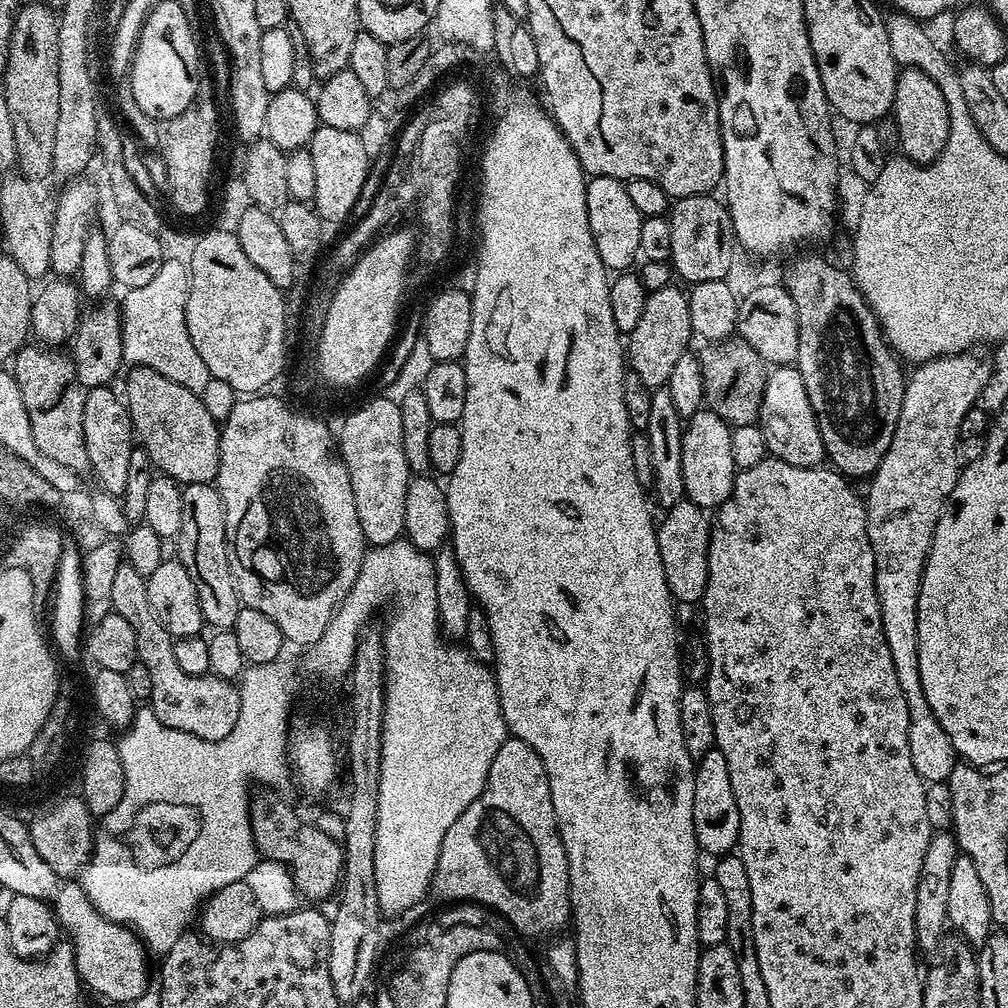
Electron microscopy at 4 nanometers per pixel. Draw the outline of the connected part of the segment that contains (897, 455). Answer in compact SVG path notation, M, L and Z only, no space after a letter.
M939 356L933 360L925 360L924 363L915 365L911 369L910 375L907 377L904 386L904 397L902 398L902 406L898 414L898 422L896 429L892 435L888 449L886 450L882 462L876 467L876 471L872 473L868 484L868 496L866 495L866 507L864 509L864 521L868 527L868 547L872 549L872 577L874 578L874 586L876 587L876 602L880 607L880 628L884 632L886 638L886 646L890 650L890 658L894 664L898 686L900 687L905 706L907 708L907 732L908 732L908 749L910 750L910 762L913 770L920 775L920 779L927 782L929 785L947 781L949 773L958 762L958 757L952 751L952 743L947 734L942 730L940 724L934 718L930 710L926 698L922 694L922 684L920 675L918 674L918 648L916 646L916 599L920 593L920 575L924 573L924 562L928 559L928 548L932 545L932 529L936 526L936 520L940 517L944 510L945 503L948 498L948 493L952 491L956 484L958 475L958 464L956 468L956 440L958 441L958 433L960 431L960 423L966 413L973 407L968 403L972 400L972 396L976 394L976 389L983 384L984 377L987 375L987 368L980 364L980 361L972 360L971 357L960 357L955 359L952 356Z

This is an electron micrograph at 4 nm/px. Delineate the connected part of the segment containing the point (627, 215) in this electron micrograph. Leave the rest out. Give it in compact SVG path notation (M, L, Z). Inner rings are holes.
M593 176L584 185L585 198L585 218L588 220L589 232L593 238L593 244L596 247L598 258L604 263L605 269L613 273L620 274L632 263L638 260L638 233L642 227L642 217L638 214L638 209L630 203L630 197L627 196L624 189L623 180L615 180L609 176Z

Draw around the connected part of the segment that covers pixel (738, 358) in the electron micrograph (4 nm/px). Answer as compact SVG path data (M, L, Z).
M739 338L714 340L698 352L702 374L702 390L707 411L718 414L729 426L757 423L761 396L764 393L766 365L746 341Z

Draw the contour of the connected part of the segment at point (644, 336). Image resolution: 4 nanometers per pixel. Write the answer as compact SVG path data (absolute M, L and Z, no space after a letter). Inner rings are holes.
M669 286L657 292L648 292L644 297L641 317L634 330L626 336L627 367L649 390L665 387L670 370L674 370L674 362L689 347L688 336L692 335L688 298L683 291Z

